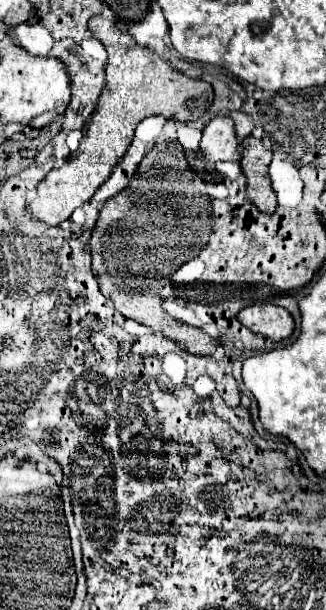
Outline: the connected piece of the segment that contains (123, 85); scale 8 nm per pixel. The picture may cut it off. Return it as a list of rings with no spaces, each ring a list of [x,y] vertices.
[[[92,16],[88,22],[90,32],[106,42],[108,64],[106,64],[106,88],[98,98],[98,106],[92,118],[84,126],[84,136],[76,152],[64,162],[62,168],[52,170],[36,188],[36,198],[28,204],[32,216],[50,226],[56,226],[70,218],[70,214],[84,206],[92,194],[108,180],[112,166],[126,154],[128,144],[134,136],[134,126],[150,114],[164,114],[170,120],[198,120],[204,116],[214,100],[212,84],[206,80],[190,78],[174,68],[170,68],[162,58],[158,58],[146,46],[134,42],[134,38],[122,30],[120,20],[110,20],[104,16]]]

